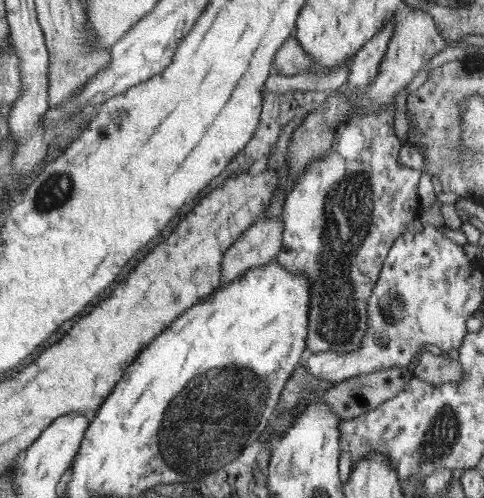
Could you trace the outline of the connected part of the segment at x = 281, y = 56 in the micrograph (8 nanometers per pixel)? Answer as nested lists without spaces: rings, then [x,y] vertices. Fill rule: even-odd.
[[[292,36],[284,45],[273,61],[274,72],[284,75],[294,75],[298,72],[310,71],[312,68],[312,55],[304,51],[300,41]]]

